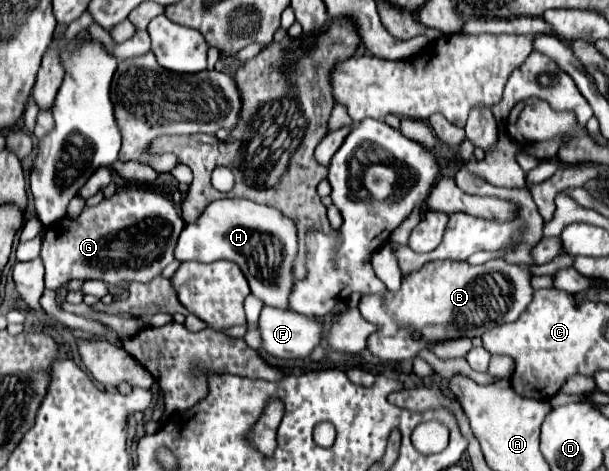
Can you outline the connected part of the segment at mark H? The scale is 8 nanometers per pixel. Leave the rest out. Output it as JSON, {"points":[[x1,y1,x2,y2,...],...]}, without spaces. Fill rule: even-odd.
{"points":[[218,199,212,201,194,223,184,225,174,255,178,261,234,261,250,281,250,289,258,299,270,307,288,309,286,297,294,283,292,261,296,251,296,227,278,209,248,199]]}

